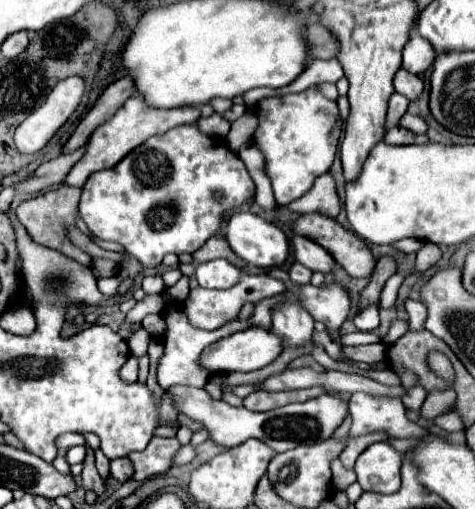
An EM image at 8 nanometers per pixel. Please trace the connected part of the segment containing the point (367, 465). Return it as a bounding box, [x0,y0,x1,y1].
[356,443,400,493]

